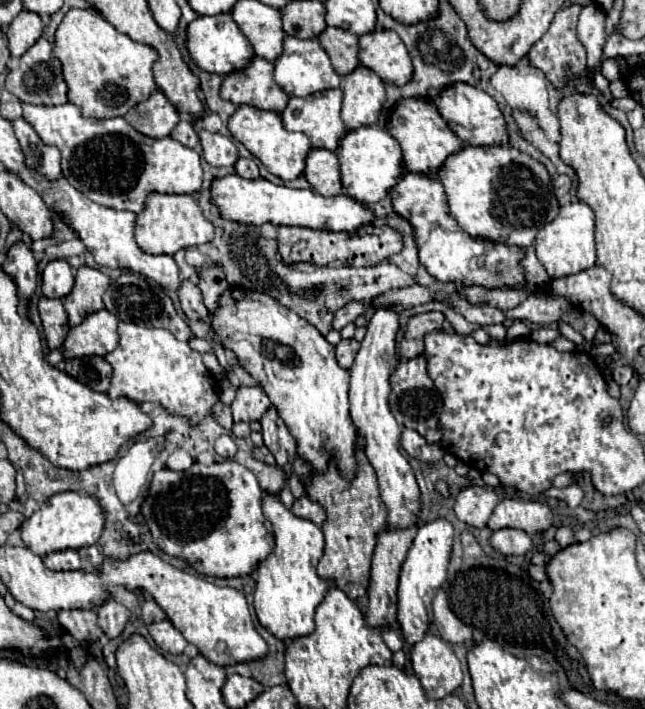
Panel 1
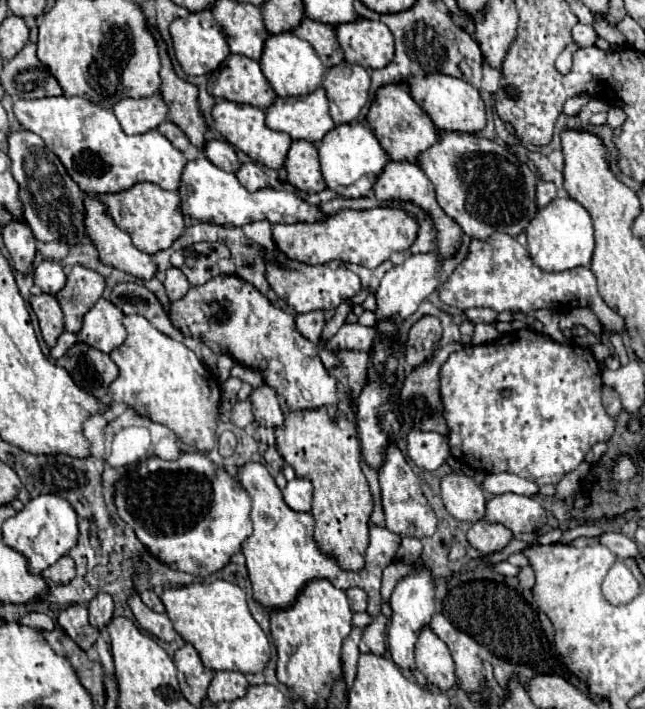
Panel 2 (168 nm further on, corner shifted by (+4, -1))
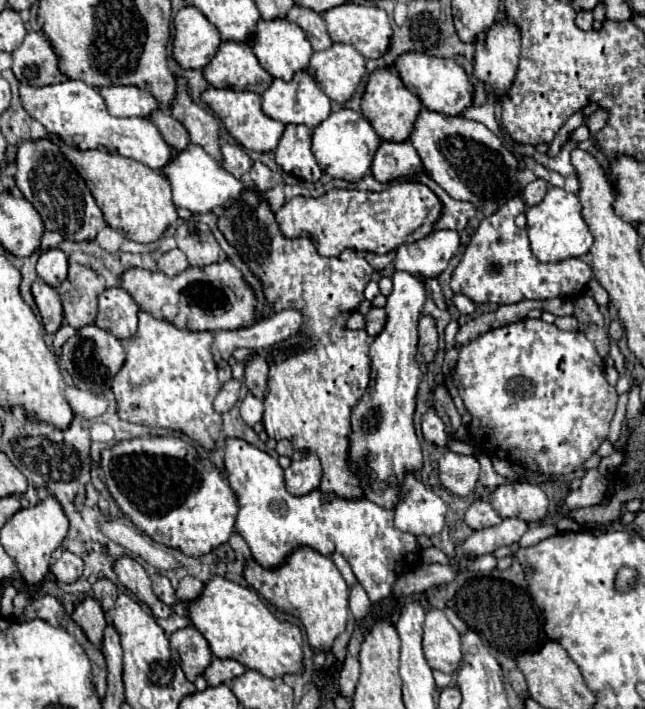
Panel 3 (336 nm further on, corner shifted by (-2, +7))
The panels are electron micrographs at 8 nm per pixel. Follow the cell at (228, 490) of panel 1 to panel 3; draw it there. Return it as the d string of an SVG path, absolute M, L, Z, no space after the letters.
M140 437L140 439L130 439L130 441L120 441L118 445L106 449L102 453L102 461L100 461L100 467L102 467L102 473L104 473L104 479L106 479L106 487L110 491L110 495L116 499L116 503L120 505L122 513L126 517L130 517L130 521L142 529L148 537L152 537L156 543L160 545L166 545L166 547L172 547L172 549L178 549L182 551L184 555L188 557L202 557L204 553L212 553L212 549L216 549L216 545L224 545L224 541L228 541L228 537L232 533L236 533L236 517L238 517L238 511L240 511L240 505L238 505L238 497L234 493L234 489L230 487L230 483L222 477L222 471L210 461L210 459L202 459L196 451L196 447L192 447L190 443L186 443L184 439L178 439L178 437Z

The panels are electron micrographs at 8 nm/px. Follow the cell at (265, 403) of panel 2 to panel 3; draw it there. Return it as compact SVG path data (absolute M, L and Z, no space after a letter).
M258 355L246 363L246 387L254 397L260 397L260 401L268 393L268 361L264 355Z

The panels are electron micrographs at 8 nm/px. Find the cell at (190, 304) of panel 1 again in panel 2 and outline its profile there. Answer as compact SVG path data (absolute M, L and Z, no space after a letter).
M170 267L166 271L166 279L164 279L164 287L166 287L166 295L170 301L176 301L180 297L186 295L186 289L190 289L190 283L186 281L184 273L178 267Z

